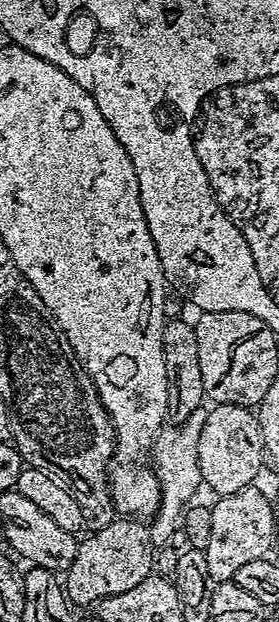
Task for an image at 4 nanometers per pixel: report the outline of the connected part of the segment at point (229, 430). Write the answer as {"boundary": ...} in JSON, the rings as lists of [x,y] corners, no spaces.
{"boundary":[[[214,405],[208,411],[206,423],[199,436],[198,448],[201,481],[214,490],[214,495],[234,494],[254,485],[257,473],[263,470],[263,440],[257,415],[247,406]]]}

